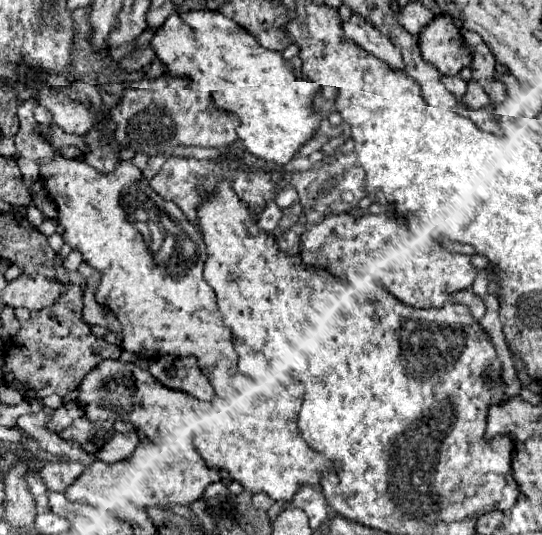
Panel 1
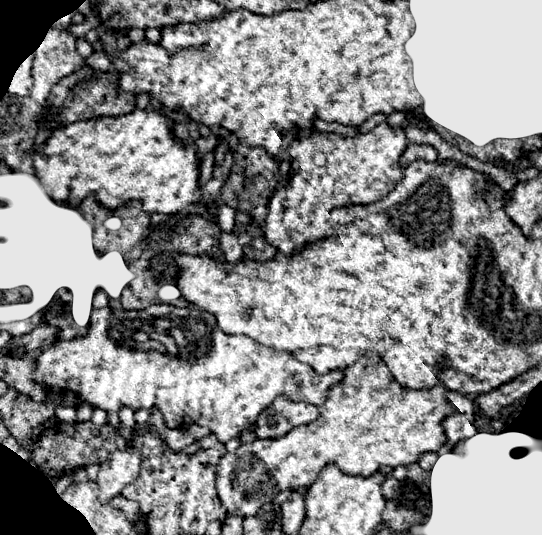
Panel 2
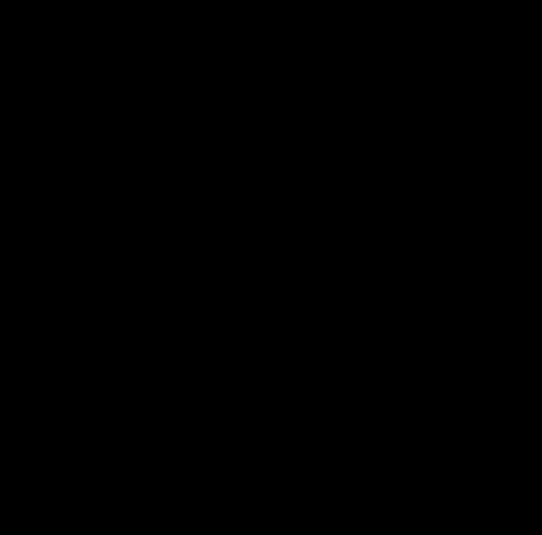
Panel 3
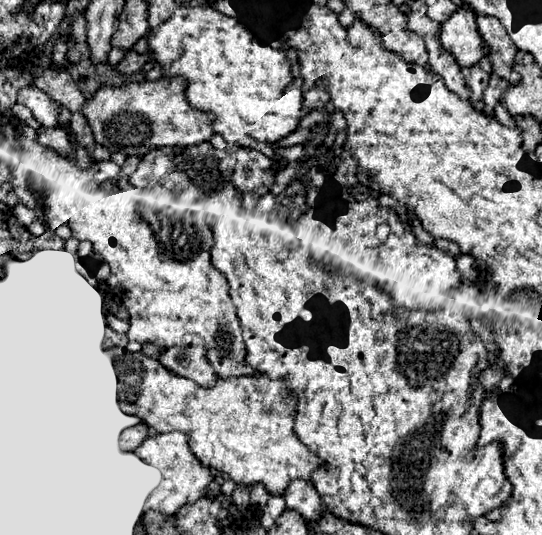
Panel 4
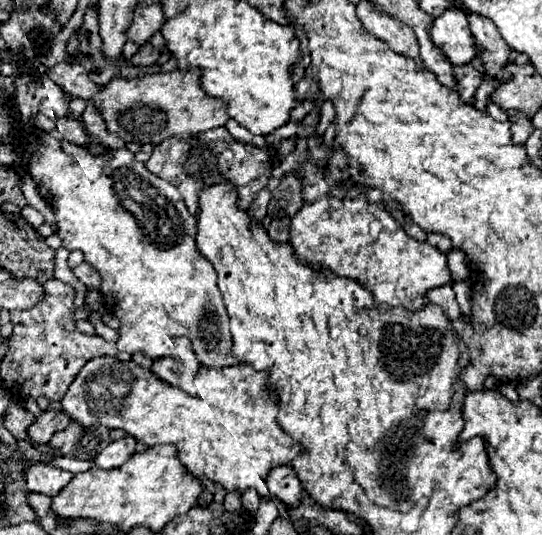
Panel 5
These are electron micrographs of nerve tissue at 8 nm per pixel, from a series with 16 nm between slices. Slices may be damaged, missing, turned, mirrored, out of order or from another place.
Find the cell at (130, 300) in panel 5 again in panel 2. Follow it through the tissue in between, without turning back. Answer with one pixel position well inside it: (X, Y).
(224, 382)

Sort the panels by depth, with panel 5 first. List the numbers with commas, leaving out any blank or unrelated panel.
5, 4, 2, 1

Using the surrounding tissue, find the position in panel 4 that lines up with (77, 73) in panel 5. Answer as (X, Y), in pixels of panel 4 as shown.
(64, 81)

